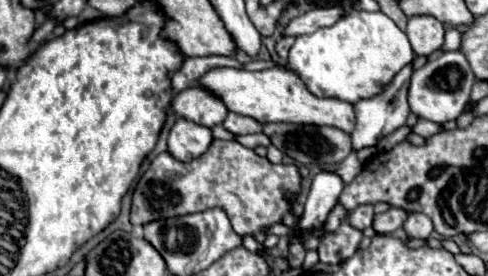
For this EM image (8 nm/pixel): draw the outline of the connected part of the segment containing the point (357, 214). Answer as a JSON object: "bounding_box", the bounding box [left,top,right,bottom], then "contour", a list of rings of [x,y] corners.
{"bounding_box":[349,204,375,230],"contour":[[[365,204],[365,206],[357,206],[351,214],[349,214],[349,224],[357,230],[365,230],[373,224],[373,218],[375,218],[375,212],[373,212],[373,206],[371,204]]]}

